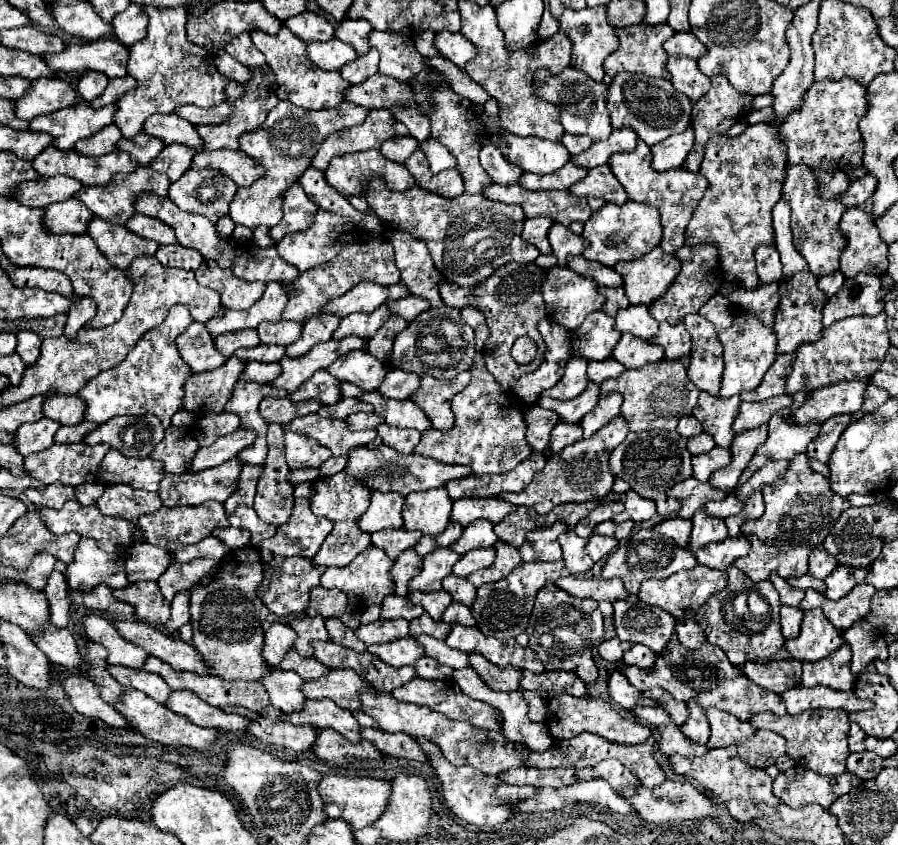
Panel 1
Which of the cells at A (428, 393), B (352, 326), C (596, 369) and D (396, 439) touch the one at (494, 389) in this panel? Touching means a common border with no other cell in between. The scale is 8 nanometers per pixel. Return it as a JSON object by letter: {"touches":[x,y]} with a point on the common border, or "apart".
{"A":{"touches":[453,408]},"B":"apart","C":"apart","D":{"touches":[417,443]}}

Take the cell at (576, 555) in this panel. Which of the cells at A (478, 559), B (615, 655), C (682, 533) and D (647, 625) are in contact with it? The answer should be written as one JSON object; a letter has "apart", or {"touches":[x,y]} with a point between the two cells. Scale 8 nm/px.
{"A":"apart","B":"apart","C":"apart","D":"apart"}

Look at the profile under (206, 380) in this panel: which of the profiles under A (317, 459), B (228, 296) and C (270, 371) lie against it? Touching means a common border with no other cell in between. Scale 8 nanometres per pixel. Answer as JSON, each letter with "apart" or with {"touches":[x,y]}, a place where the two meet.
{"A":"apart","B":"apart","C":{"touches":[243,370]}}

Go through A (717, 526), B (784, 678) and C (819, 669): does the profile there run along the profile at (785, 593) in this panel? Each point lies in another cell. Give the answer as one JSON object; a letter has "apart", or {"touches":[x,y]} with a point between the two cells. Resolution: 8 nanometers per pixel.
{"A":"apart","B":"apart","C":"apart"}

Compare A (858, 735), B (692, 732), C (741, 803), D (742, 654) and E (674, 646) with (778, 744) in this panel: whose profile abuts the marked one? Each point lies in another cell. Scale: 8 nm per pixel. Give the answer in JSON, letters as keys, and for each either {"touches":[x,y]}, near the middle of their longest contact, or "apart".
{"A":"apart","B":{"touches":[709,726]},"C":{"touches":[739,756]},"D":"apart","E":{"touches":[728,712]}}

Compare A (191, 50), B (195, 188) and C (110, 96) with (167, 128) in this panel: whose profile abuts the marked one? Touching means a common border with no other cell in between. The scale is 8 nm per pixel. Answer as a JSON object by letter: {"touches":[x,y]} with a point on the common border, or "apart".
{"A":{"touches":[155,114]},"B":"apart","C":"apart"}

